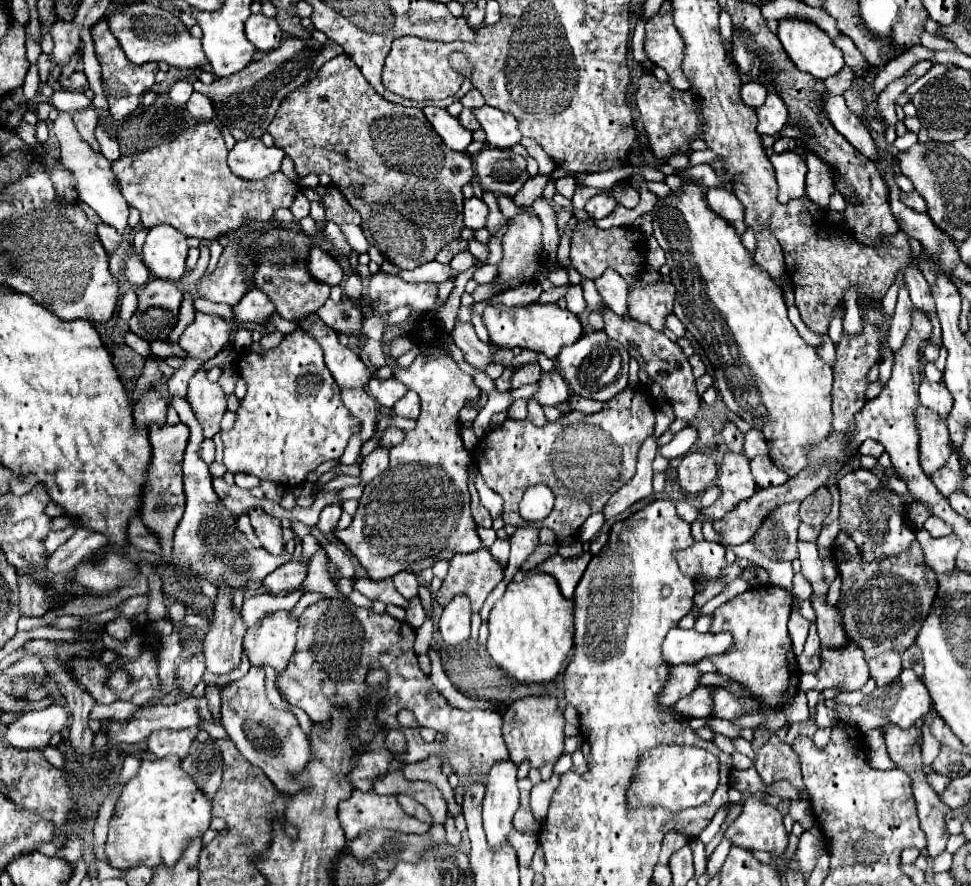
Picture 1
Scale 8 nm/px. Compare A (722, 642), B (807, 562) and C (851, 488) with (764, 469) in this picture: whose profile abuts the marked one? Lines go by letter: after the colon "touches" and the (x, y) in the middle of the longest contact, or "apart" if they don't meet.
A: apart
B: apart
C: apart

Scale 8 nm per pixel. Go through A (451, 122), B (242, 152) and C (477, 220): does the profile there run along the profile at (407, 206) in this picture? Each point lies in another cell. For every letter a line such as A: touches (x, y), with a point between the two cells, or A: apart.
A: touches (438, 134)
B: touches (279, 148)
C: touches (462, 213)

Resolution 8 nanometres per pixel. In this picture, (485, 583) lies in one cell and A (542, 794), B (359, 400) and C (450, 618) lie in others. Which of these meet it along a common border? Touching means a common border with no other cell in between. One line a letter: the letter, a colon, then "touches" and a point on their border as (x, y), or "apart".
A: apart
B: apart
C: touches (465, 596)

